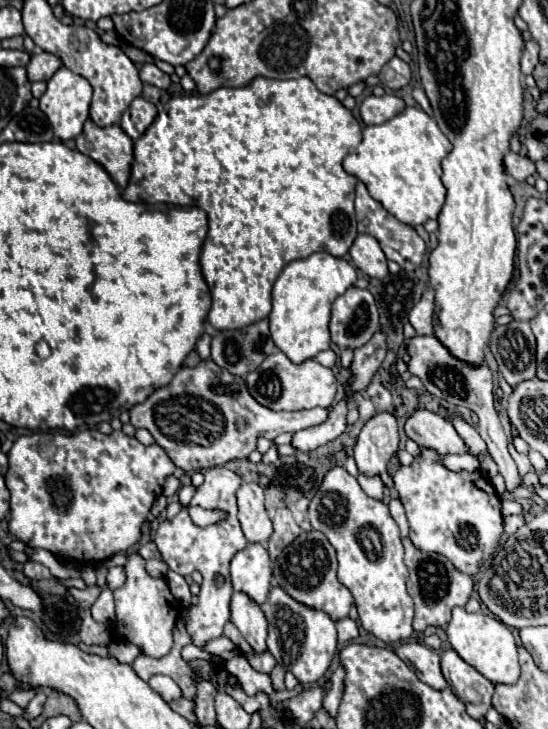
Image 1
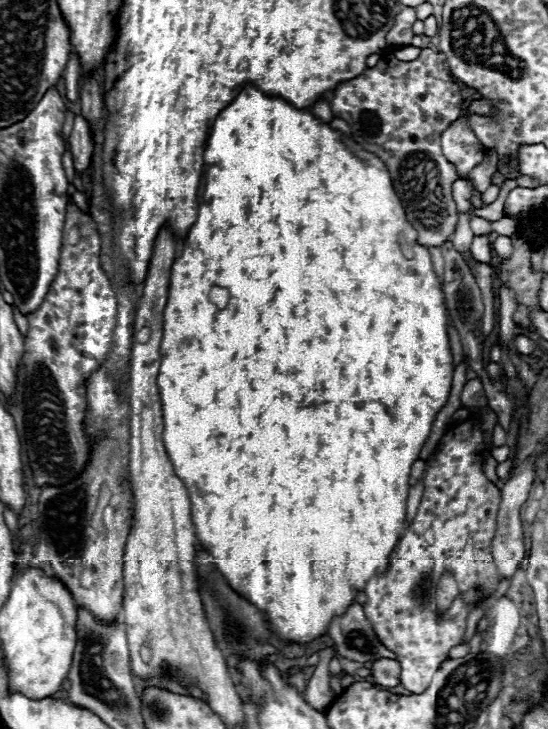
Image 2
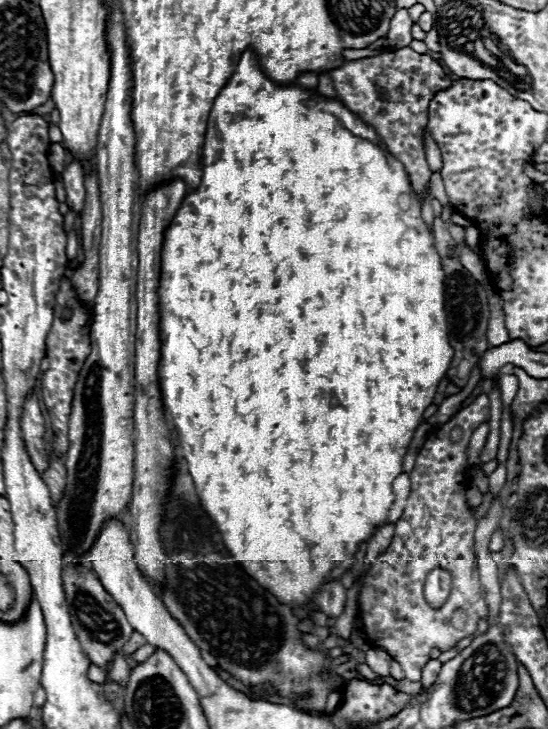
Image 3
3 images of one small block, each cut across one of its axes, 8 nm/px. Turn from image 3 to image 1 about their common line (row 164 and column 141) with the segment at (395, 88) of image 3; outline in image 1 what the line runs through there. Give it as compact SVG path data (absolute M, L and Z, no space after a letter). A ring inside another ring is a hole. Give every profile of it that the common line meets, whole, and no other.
M202 360L196 368L184 366L168 386L162 386L148 396L146 402L130 410L134 428L146 428L156 444L170 456L170 460L184 472L208 470L224 466L230 460L246 458L256 450L260 436L274 440L282 432L298 432L310 426L324 424L328 410L304 412L272 412L252 400L244 378L224 372L212 360Z

